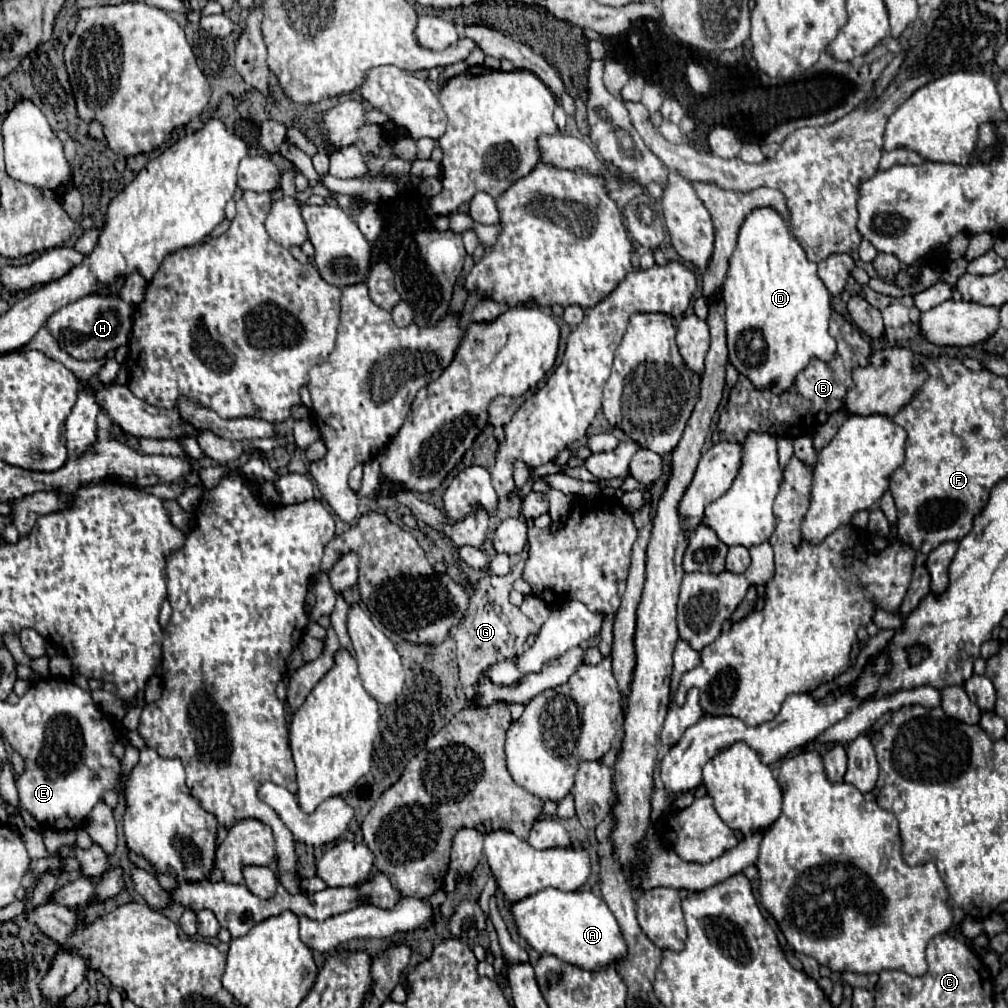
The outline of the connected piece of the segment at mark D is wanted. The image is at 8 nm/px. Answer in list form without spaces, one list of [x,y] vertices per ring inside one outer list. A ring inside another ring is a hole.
[[[757,207],[745,217],[739,229],[737,247],[729,261],[729,273],[721,297],[725,303],[729,361],[739,373],[745,373],[757,389],[773,383],[773,393],[783,393],[793,385],[797,373],[801,373],[811,359],[825,363],[833,359],[837,345],[827,331],[831,317],[831,293],[817,277],[817,263],[807,259],[803,245],[791,235],[787,221],[773,207]]]

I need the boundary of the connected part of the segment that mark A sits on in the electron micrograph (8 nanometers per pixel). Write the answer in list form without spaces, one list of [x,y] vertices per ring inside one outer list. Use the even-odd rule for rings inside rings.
[[[547,887],[511,903],[509,911],[515,919],[517,933],[539,953],[555,955],[557,959],[581,969],[601,969],[625,957],[627,945],[615,917],[611,915],[607,903],[591,891],[567,893]]]

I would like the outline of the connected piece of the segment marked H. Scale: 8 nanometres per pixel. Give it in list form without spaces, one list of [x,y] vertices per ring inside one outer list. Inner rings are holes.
[[[99,293],[99,295],[87,295],[59,309],[47,319],[45,327],[57,339],[59,347],[65,349],[71,357],[81,361],[91,361],[91,359],[105,357],[109,351],[121,345],[127,345],[129,333],[133,327],[131,317],[133,317],[133,307],[127,305],[121,297]]]

